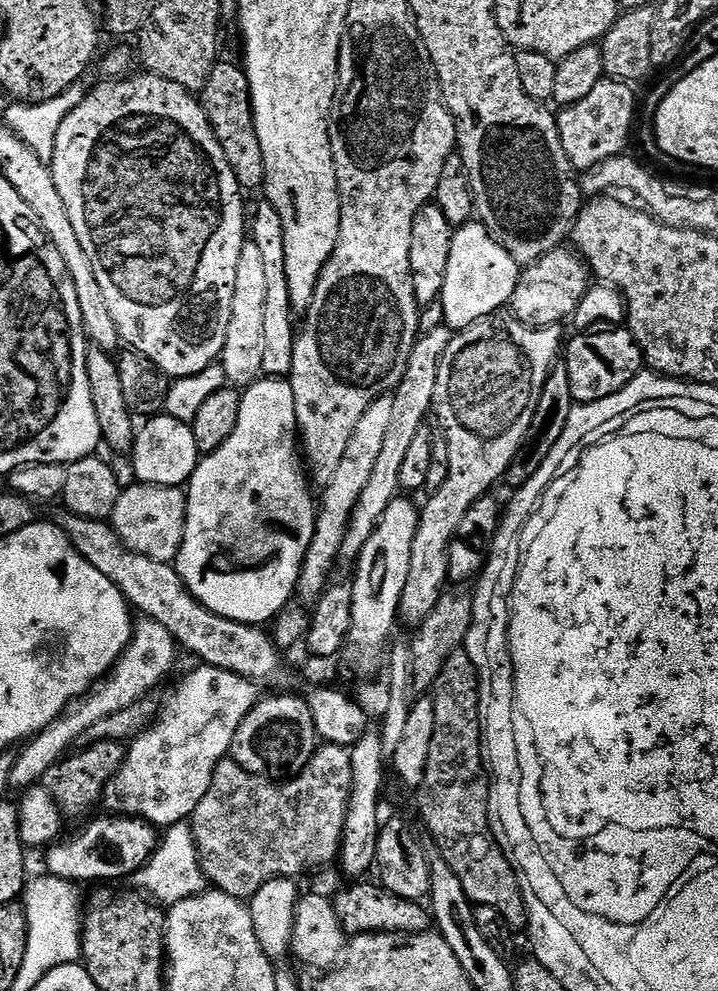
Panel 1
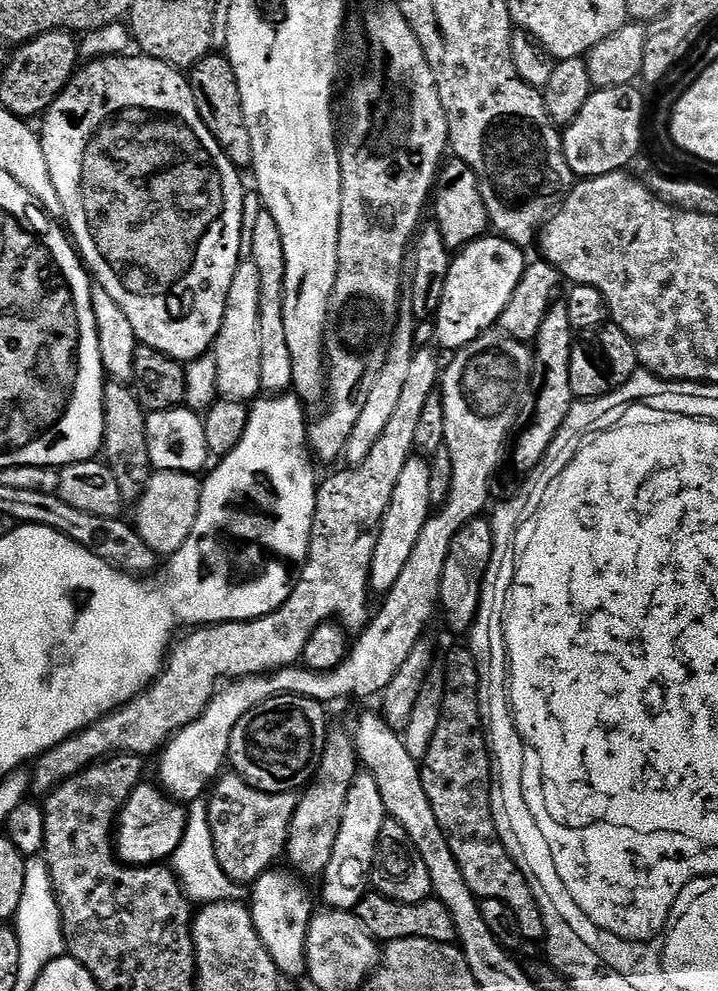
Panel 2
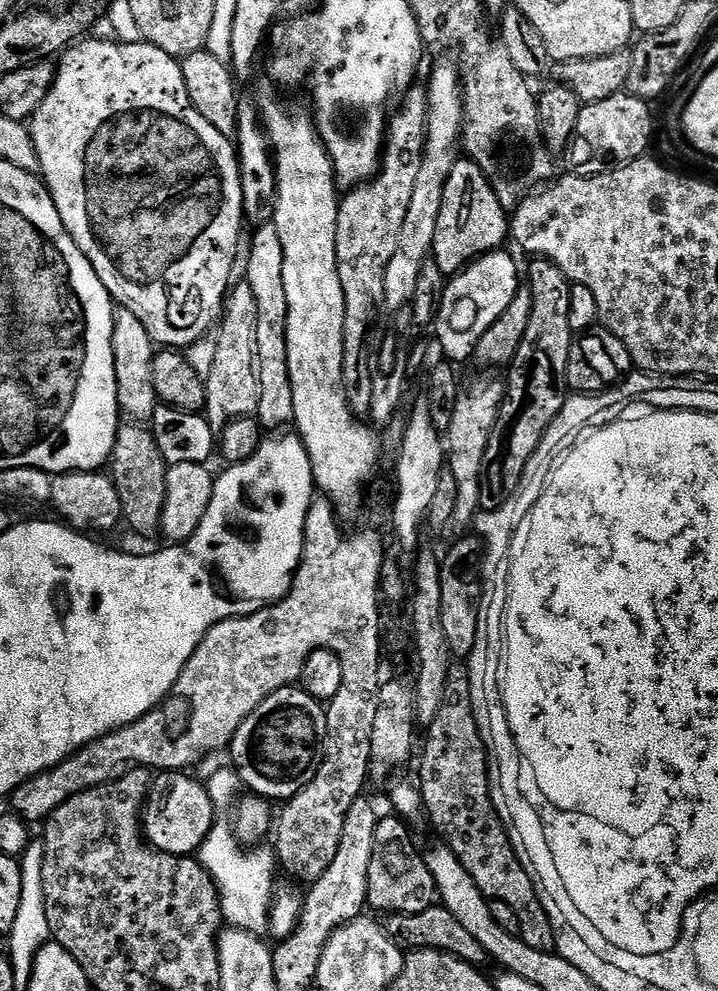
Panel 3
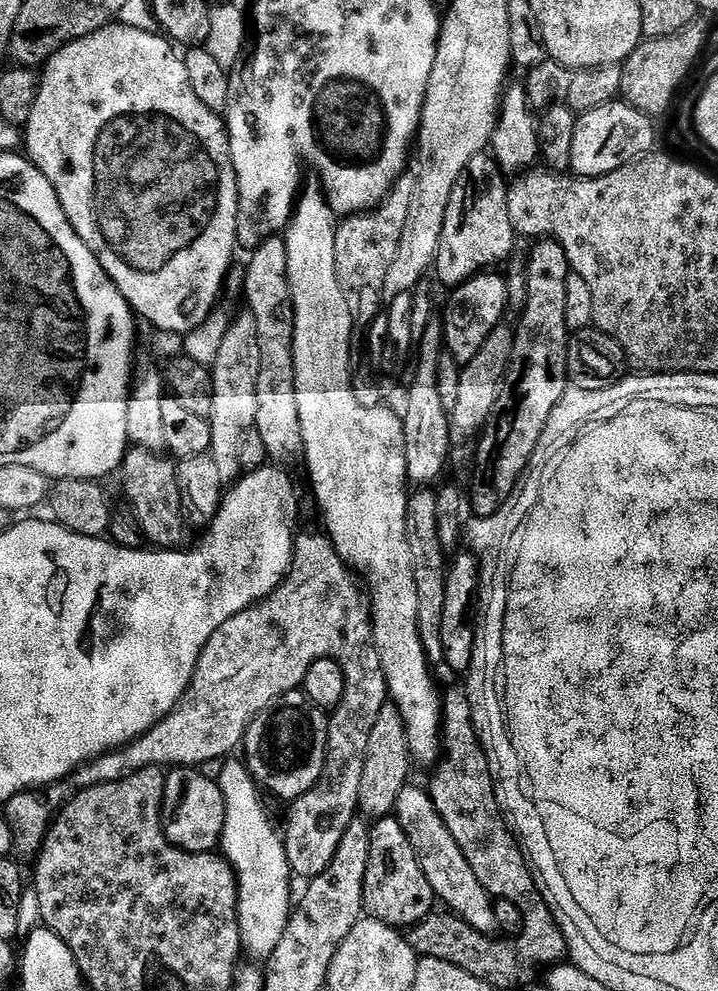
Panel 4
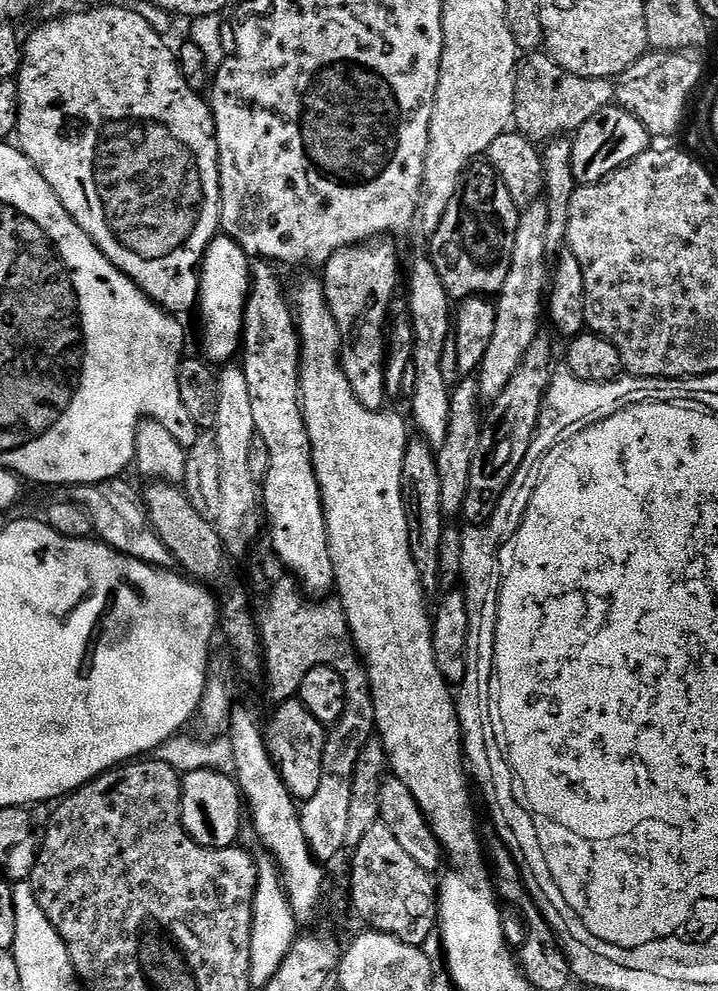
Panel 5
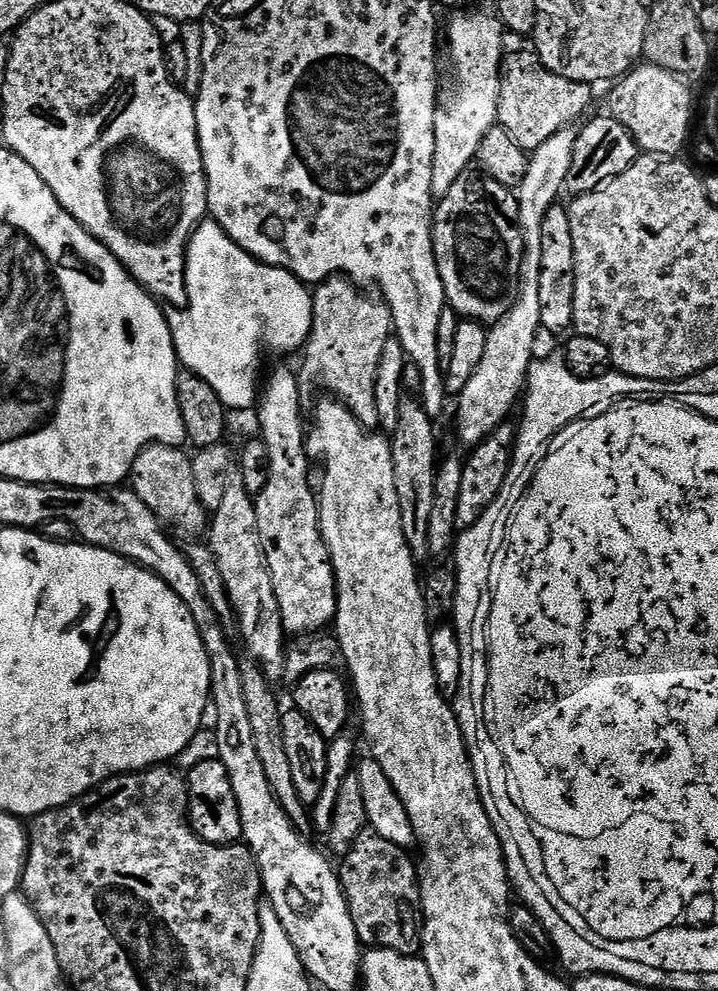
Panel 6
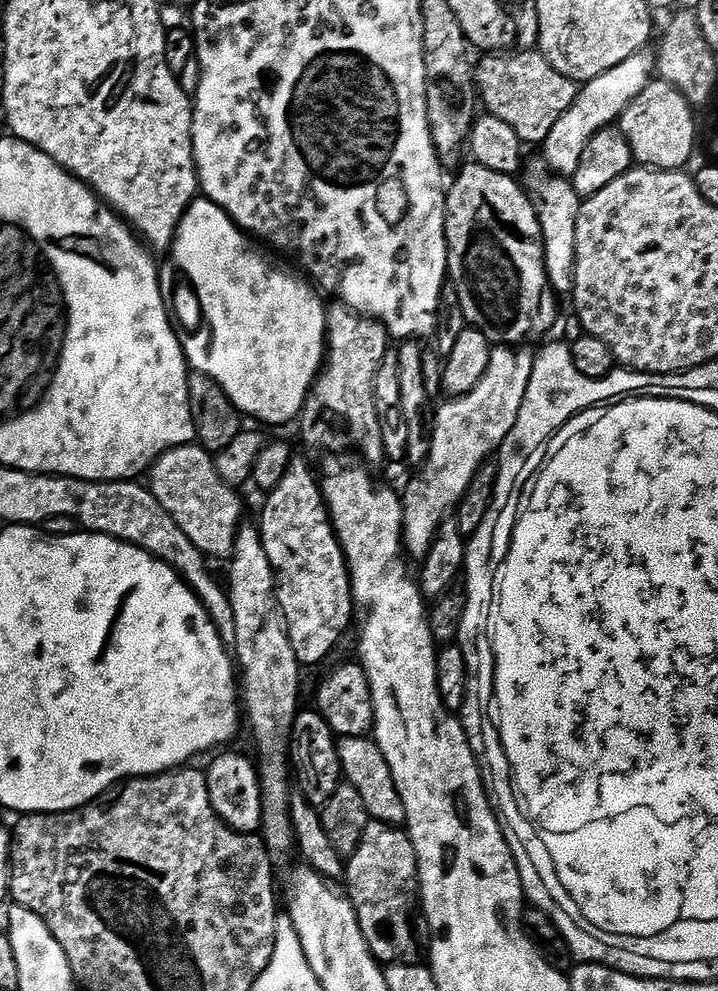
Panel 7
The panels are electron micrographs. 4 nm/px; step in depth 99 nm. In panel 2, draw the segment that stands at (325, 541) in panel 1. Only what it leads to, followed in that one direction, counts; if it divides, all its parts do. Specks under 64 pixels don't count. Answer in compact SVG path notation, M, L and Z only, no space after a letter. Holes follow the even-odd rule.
M401 303L399 315L390 332L387 353L380 364L380 373L374 378L374 386L370 386L370 394L366 394L366 406L362 406L362 414L358 417L358 422L344 447L343 459L349 460L347 462L349 465L355 466L366 462L370 450L374 450L374 442L378 442L378 438L382 438L382 430L386 430L386 425L390 423L390 417L398 407L398 401L409 372L410 358L418 344L416 327L418 327L418 321L412 312L411 303Z

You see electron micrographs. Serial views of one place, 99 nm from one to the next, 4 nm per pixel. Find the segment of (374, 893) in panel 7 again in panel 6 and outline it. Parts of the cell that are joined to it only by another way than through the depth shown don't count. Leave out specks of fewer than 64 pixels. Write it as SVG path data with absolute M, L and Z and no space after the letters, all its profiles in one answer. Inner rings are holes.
M365 830L357 837L352 849L347 856L342 860L342 879L344 881L344 893L348 896L348 905L352 911L352 917L356 923L356 929L360 935L360 943L364 946L375 946L378 948L389 948L395 952L401 952L407 956L415 956L422 948L422 901L420 899L420 882L422 879L421 873L418 871L418 864L411 860L409 849L400 848L394 842L390 842L377 832Z

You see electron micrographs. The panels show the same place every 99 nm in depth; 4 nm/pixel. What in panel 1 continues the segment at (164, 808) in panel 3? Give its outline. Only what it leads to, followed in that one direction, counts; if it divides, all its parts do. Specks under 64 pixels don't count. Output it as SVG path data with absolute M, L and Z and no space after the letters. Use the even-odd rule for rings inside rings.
M107 814L101 820L89 819L77 836L53 843L44 856L47 875L69 880L77 885L116 882L132 878L156 852L158 832L153 825L138 816Z

